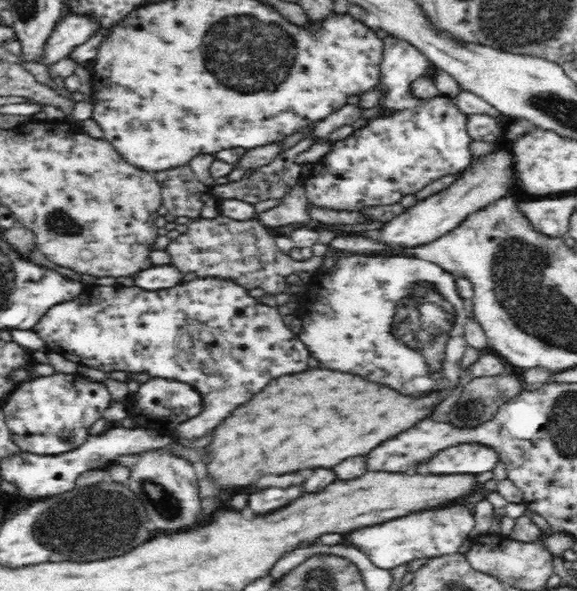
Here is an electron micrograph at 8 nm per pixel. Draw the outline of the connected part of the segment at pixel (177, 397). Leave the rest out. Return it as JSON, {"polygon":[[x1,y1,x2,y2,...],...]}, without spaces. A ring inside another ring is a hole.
{"polygon":[[152,378,150,382,142,384,140,390,134,396,130,396,125,403,128,416,132,418,136,428,152,431,160,436,170,435,178,424,192,421,204,411,203,396,192,385,166,378]]}

